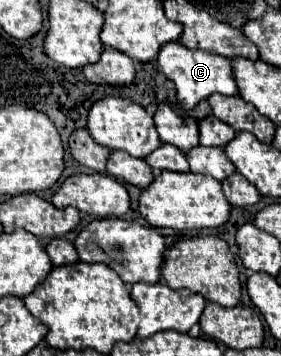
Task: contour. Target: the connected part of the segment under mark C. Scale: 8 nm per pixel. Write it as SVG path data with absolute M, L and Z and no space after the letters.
M179 41L167 43L161 47L159 57L157 57L159 71L167 75L167 79L175 81L175 91L177 91L177 101L181 103L181 111L187 113L191 111L201 99L207 99L213 93L221 95L239 95L235 77L233 77L233 67L231 61L225 57L219 57L217 53L211 51L193 51L183 47Z

